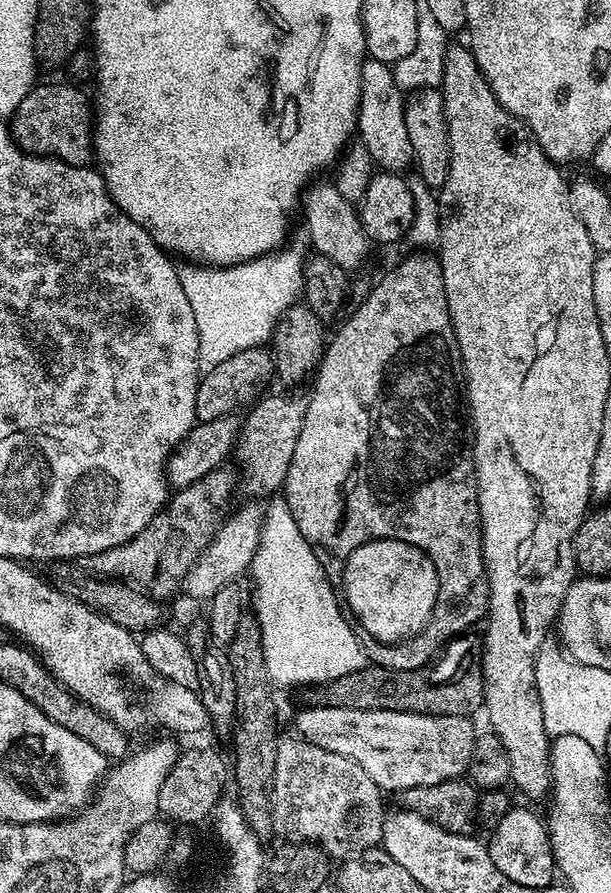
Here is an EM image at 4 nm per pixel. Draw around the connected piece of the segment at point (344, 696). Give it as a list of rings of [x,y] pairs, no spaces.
[[[453,638],[448,641],[446,647],[439,653],[438,658],[424,665],[418,670],[402,670],[391,672],[389,668],[377,668],[365,666],[346,674],[337,680],[331,680],[329,684],[319,689],[319,698],[330,707],[354,707],[358,710],[392,710],[413,712],[423,716],[462,716],[471,717],[471,712],[479,713],[484,702],[484,676],[466,676],[466,670],[480,666],[481,649],[468,638]]]

